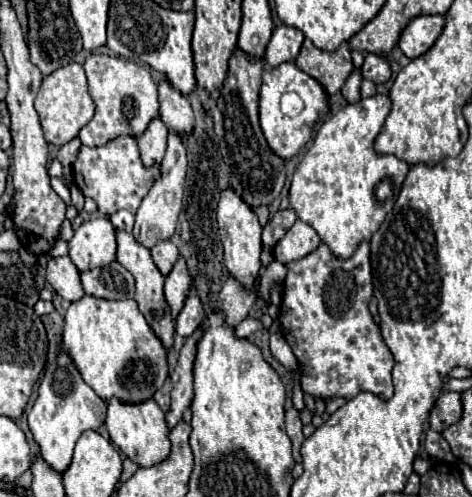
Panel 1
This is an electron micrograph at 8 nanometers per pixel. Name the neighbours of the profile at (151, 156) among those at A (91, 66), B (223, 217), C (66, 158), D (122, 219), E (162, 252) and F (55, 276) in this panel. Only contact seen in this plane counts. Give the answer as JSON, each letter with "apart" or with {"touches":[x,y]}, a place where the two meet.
{"A":{"touches":[147,125]},"B":"apart","C":"apart","D":"apart","E":"apart","F":"apart"}

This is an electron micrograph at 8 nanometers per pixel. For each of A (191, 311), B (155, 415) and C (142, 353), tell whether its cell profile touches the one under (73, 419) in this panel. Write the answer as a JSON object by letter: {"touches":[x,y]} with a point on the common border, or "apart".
{"A":"apart","B":{"touches":[106,412]},"C":{"touches":[81,373]}}

